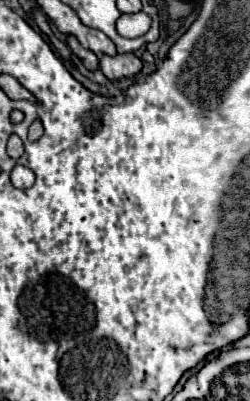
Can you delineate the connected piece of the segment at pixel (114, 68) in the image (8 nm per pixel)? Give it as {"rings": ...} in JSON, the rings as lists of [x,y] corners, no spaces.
{"rings":[[[116,54],[116,56],[102,56],[100,58],[100,70],[108,80],[120,80],[136,76],[142,70],[142,60],[136,58],[136,54]]]}

